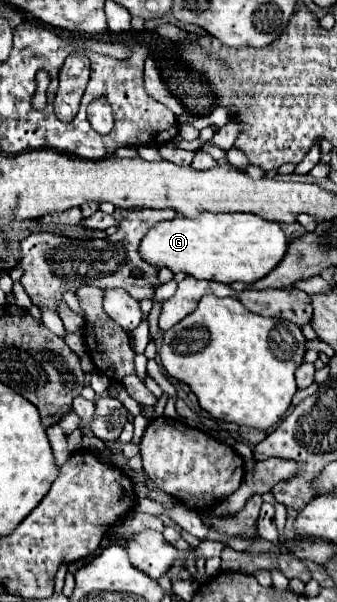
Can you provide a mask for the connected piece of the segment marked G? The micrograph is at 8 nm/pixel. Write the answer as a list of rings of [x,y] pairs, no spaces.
[[[201,213],[197,219],[175,217],[173,221],[155,225],[143,237],[139,253],[155,267],[169,267],[173,273],[185,271],[197,279],[213,279],[219,283],[233,283],[233,281],[253,283],[259,277],[265,277],[271,269],[275,269],[275,265],[283,259],[287,245],[289,245],[289,239],[277,221],[267,221],[253,213],[229,213],[229,215]]]

